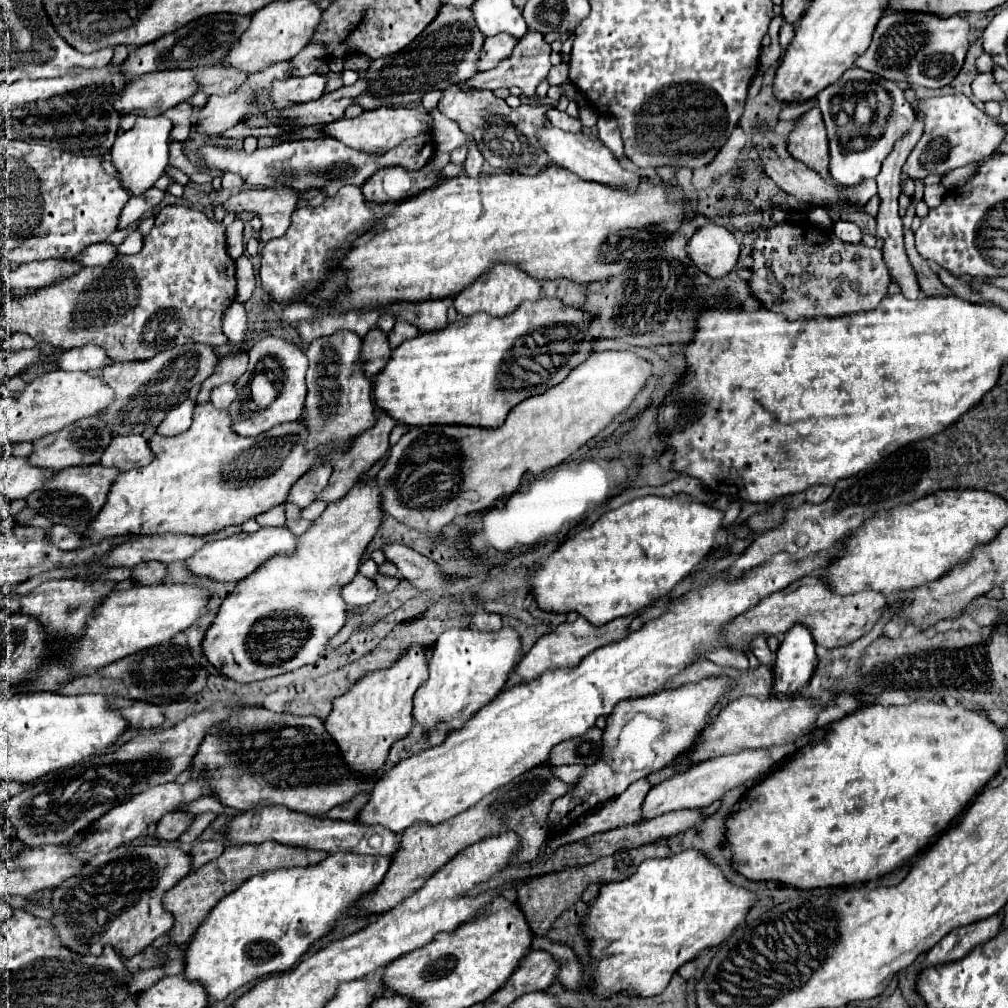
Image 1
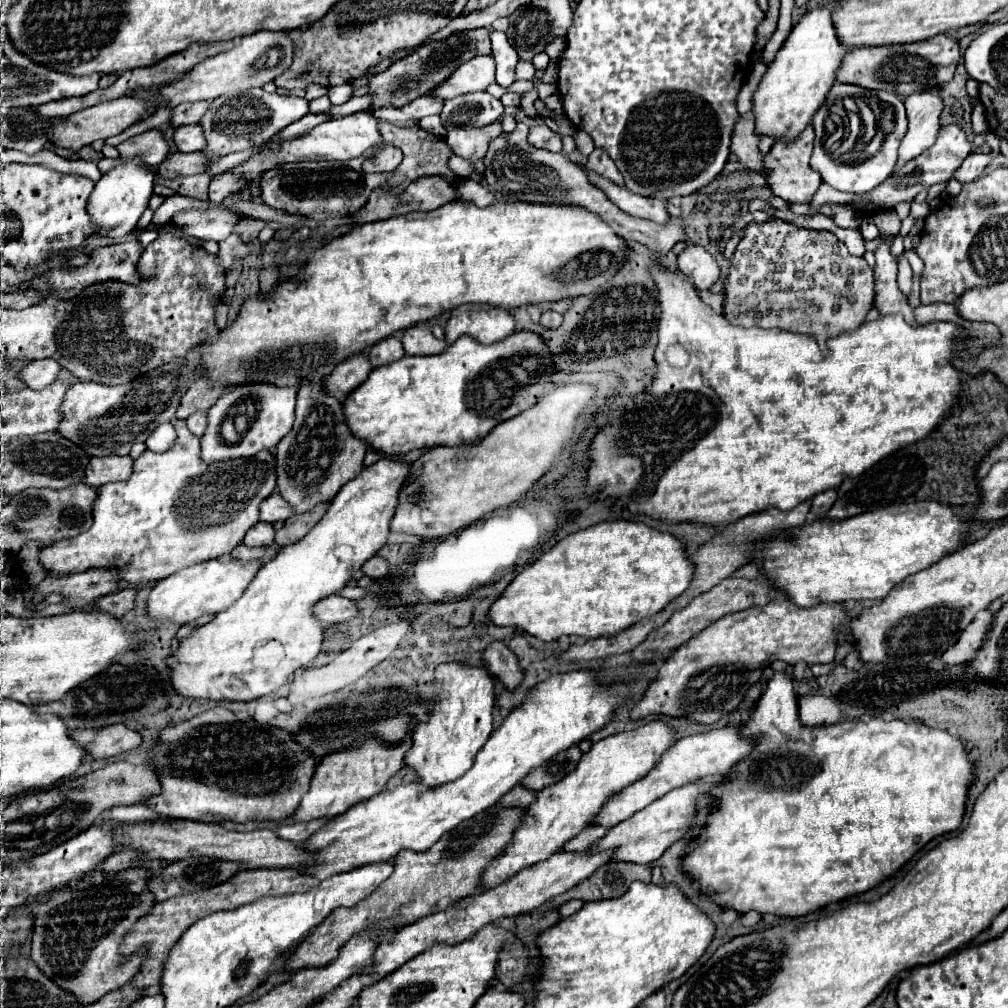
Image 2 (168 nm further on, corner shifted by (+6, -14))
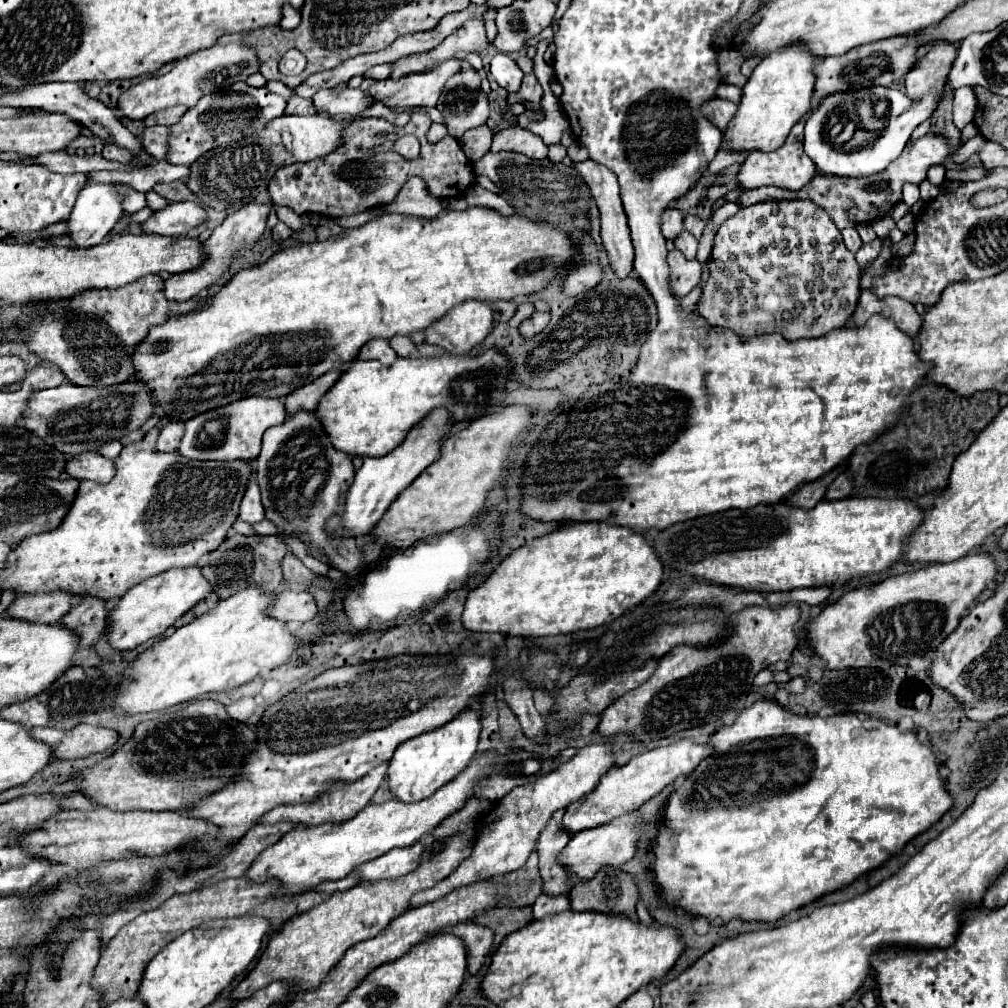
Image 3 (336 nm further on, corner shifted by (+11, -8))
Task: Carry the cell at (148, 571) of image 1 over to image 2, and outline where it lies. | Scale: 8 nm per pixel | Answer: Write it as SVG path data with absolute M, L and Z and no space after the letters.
M126 588L122 592L102 596L94 602L94 610L122 618L134 606L134 596L136 596L136 588Z

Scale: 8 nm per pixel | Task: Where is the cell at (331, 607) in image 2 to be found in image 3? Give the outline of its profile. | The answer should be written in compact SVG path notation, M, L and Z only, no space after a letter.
M283 590L277 594L271 616L283 622L309 622L317 616L317 612L317 604L309 592Z

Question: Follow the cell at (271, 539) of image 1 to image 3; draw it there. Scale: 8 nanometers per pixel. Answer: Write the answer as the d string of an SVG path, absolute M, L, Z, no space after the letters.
M187 566L187 568L171 568L163 574L157 574L153 578L147 578L145 582L139 582L131 590L127 590L125 596L121 596L119 604L109 614L109 644L115 650L133 650L139 644L157 638L165 632L165 628L173 626L177 618L181 618L185 612L189 612L193 606L197 606L201 600L205 600L209 594L213 594L213 584L203 578L203 572L199 566Z

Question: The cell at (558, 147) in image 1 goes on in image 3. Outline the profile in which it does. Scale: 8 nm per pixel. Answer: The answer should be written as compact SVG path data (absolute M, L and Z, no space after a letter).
M671 206L667 210L663 210L661 230L667 240L673 240L683 230L683 212L677 208L671 208Z

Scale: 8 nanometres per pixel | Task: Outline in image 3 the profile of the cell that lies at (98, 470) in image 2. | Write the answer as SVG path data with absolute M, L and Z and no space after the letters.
M83 452L67 460L67 474L77 480L105 484L115 476L115 462L99 452Z

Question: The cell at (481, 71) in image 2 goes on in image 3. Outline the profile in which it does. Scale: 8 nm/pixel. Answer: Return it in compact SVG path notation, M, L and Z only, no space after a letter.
M449 58L431 72L409 74L399 82L381 80L375 88L369 90L369 94L395 112L401 112L409 106L435 106L447 78L459 72L461 62L461 58Z

